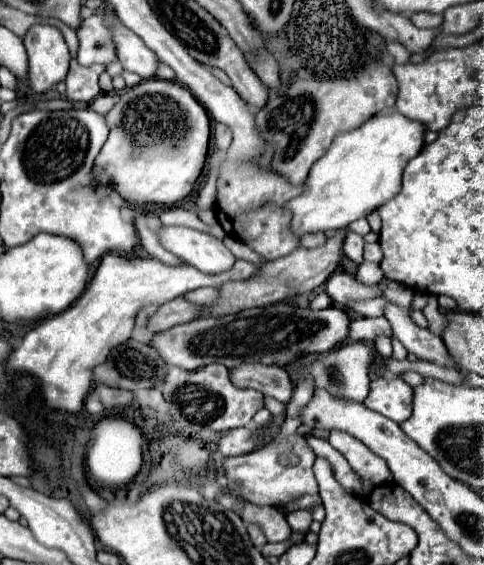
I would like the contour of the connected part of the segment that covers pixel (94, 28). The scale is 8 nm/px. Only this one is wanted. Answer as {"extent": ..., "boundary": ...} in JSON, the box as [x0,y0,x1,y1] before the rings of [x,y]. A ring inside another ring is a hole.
{"extent":[76,16,116,66],"boundary":[[[102,16],[86,18],[78,28],[78,40],[80,40],[80,48],[76,60],[82,66],[90,66],[90,64],[108,66],[112,60],[116,60],[116,48],[110,30],[102,24]]]}

